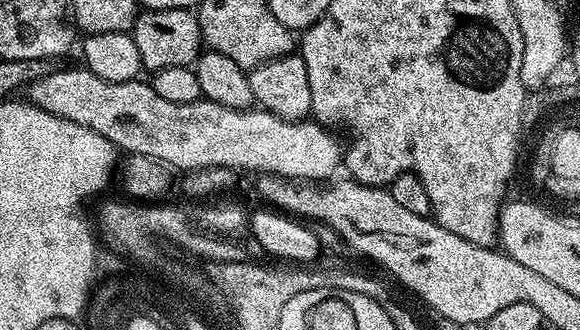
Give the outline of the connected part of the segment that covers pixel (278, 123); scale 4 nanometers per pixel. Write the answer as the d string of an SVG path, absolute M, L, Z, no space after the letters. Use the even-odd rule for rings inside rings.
M79 65L68 71L60 69L41 77L30 84L25 93L33 106L45 109L45 113L53 113L53 117L73 121L73 125L85 125L85 129L93 129L93 133L101 133L101 137L105 137L105 141L112 143L120 152L127 151L128 156L144 155L158 160L168 168L180 167L180 172L183 173L201 171L208 167L229 167L240 172L255 171L254 173L277 175L289 180L327 181L335 170L340 170L343 161L344 148L341 143L339 147L338 141L327 132L330 130L318 121L282 119L262 109L238 111L205 98L189 105L177 105L173 101L165 101L165 97L157 97L150 82L101 81L101 77Z

